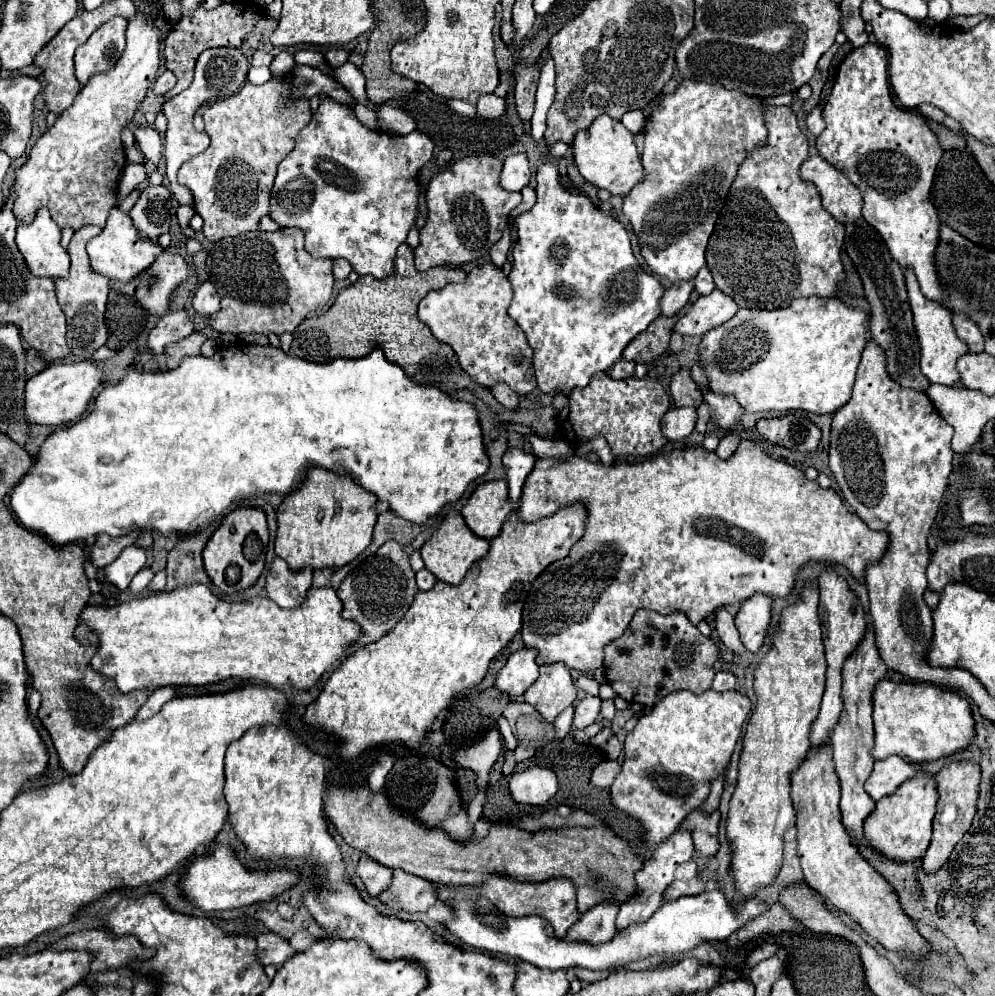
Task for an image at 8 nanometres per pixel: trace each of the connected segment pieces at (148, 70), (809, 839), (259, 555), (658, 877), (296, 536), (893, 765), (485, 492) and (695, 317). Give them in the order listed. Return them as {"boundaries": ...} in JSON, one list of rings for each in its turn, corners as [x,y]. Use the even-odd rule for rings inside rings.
{"boundaries":[[[[142,10],[134,14],[134,18],[128,22],[126,28],[126,48],[116,62],[116,66],[108,72],[100,72],[88,80],[88,84],[82,88],[82,92],[74,98],[72,106],[68,106],[56,124],[46,130],[46,134],[34,144],[34,148],[28,154],[26,164],[16,172],[16,204],[14,204],[14,216],[20,222],[32,222],[32,216],[38,208],[46,206],[54,218],[54,222],[60,228],[80,228],[84,224],[96,224],[104,228],[104,222],[108,218],[108,212],[112,206],[116,206],[116,182],[120,172],[126,166],[124,146],[120,140],[120,130],[126,126],[140,104],[146,98],[146,92],[156,80],[156,72],[160,66],[160,30],[154,26],[154,20],[146,16]]],[[[832,746],[824,752],[808,752],[804,764],[792,778],[794,804],[798,810],[798,856],[804,870],[804,878],[812,890],[816,890],[836,912],[852,918],[874,942],[882,944],[888,952],[898,952],[904,960],[912,962],[918,972],[926,970],[922,962],[932,952],[928,940],[918,932],[900,904],[900,896],[892,884],[878,874],[852,846],[848,832],[840,818],[840,784],[832,768]]],[[[244,508],[244,510],[234,510],[228,514],[218,526],[218,530],[212,534],[204,548],[204,568],[212,584],[224,592],[224,594],[234,594],[234,592],[244,592],[250,586],[256,584],[264,570],[264,558],[266,558],[266,548],[268,548],[268,526],[266,526],[266,516],[258,508]]],[[[676,830],[660,848],[656,848],[656,852],[652,854],[650,860],[644,862],[642,870],[636,872],[636,890],[634,894],[622,904],[618,918],[616,918],[616,928],[626,928],[632,922],[644,922],[648,920],[648,916],[652,916],[652,912],[656,912],[656,908],[662,906],[662,892],[668,884],[672,884],[674,880],[674,872],[680,864],[684,864],[686,860],[690,860],[694,856],[694,844],[688,832],[680,832]]],[[[316,468],[316,472],[308,476],[308,484],[304,484],[296,496],[282,500],[278,508],[276,556],[294,572],[306,566],[312,570],[334,570],[350,564],[372,544],[372,532],[378,518],[376,502],[376,496],[364,492],[360,486],[352,484],[352,480]],[[318,512],[322,512],[322,518],[318,518]]],[[[890,756],[888,760],[876,760],[870,778],[866,780],[866,792],[878,802],[890,796],[906,780],[916,776],[916,764],[906,762],[900,756]]],[[[506,480],[482,482],[462,508],[462,516],[468,528],[488,542],[500,534],[502,524],[510,512],[512,502],[508,500]]],[[[714,290],[708,296],[700,296],[692,304],[692,310],[676,322],[674,332],[686,336],[704,336],[708,330],[718,328],[720,324],[730,320],[736,310],[738,304],[730,296],[720,290]]]]}

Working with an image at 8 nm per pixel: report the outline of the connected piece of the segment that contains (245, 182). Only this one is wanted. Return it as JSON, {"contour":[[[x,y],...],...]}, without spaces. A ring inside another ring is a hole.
{"contour":[[[288,76],[272,78],[262,86],[246,82],[238,94],[202,112],[210,146],[180,168],[178,182],[190,188],[194,210],[204,220],[202,232],[210,242],[256,230],[258,220],[268,214],[276,168],[294,148],[310,116],[308,100],[288,100]]]}

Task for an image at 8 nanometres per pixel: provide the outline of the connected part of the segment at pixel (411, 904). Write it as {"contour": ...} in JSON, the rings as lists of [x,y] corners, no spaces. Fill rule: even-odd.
{"contour":[[[394,870],[394,880],[388,890],[378,894],[378,898],[394,910],[406,912],[426,912],[438,900],[438,884],[428,882],[416,874],[404,870]]]}

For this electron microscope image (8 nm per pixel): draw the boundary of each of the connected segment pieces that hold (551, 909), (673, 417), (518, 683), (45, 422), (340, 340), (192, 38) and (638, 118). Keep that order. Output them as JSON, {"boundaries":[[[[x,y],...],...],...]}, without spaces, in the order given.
{"boundaries":[[[[486,874],[482,888],[486,890],[484,896],[502,912],[508,916],[528,916],[528,914],[540,914],[544,916],[556,936],[564,938],[566,930],[578,920],[580,912],[576,908],[576,892],[574,892],[574,884],[568,878],[550,878],[544,882],[520,882],[520,880],[510,880],[504,874]]],[[[672,408],[664,414],[662,434],[670,442],[684,440],[696,426],[696,410],[694,408]]],[[[518,650],[508,656],[504,668],[498,672],[496,688],[510,696],[520,698],[536,682],[538,676],[538,664],[536,664],[536,650]]],[[[66,362],[66,364],[50,364],[46,370],[38,372],[36,376],[26,380],[24,386],[24,418],[30,424],[42,426],[58,426],[76,420],[80,414],[86,412],[88,400],[92,392],[102,382],[104,372],[94,362]]],[[[402,244],[394,260],[394,272],[388,278],[376,280],[372,276],[364,276],[364,278],[360,276],[358,282],[340,290],[338,298],[334,300],[328,312],[320,316],[310,316],[308,320],[304,320],[294,332],[292,354],[304,360],[310,360],[310,362],[326,362],[326,356],[328,360],[362,358],[370,350],[380,348],[386,354],[386,358],[392,364],[398,364],[408,374],[408,378],[412,378],[414,382],[420,384],[422,380],[424,386],[436,386],[448,396],[454,396],[458,390],[468,388],[474,392],[476,398],[488,404],[488,408],[494,412],[498,420],[530,426],[536,436],[554,440],[556,438],[556,412],[552,406],[546,406],[540,410],[520,408],[516,412],[502,408],[494,400],[488,388],[476,386],[476,382],[472,382],[470,376],[460,368],[454,350],[438,342],[432,330],[418,318],[418,304],[430,290],[444,288],[448,282],[464,282],[464,280],[466,280],[466,272],[462,268],[440,266],[428,272],[414,270],[413,250],[408,244]]],[[[232,2],[221,3],[214,10],[204,10],[202,6],[198,6],[194,10],[192,16],[182,18],[174,30],[170,32],[170,36],[166,38],[166,48],[164,48],[164,58],[166,58],[166,68],[170,72],[176,74],[178,82],[176,86],[166,92],[166,100],[180,94],[182,90],[188,88],[188,84],[192,82],[192,74],[194,74],[194,64],[198,60],[198,56],[208,50],[208,48],[216,48],[216,46],[232,46],[232,48],[240,48],[244,36],[254,27],[254,22],[258,20],[258,14],[252,10],[238,10],[238,5]]],[[[630,110],[624,114],[622,118],[622,124],[632,132],[632,134],[638,134],[642,130],[642,124],[644,124],[644,114],[640,110]]]]}

